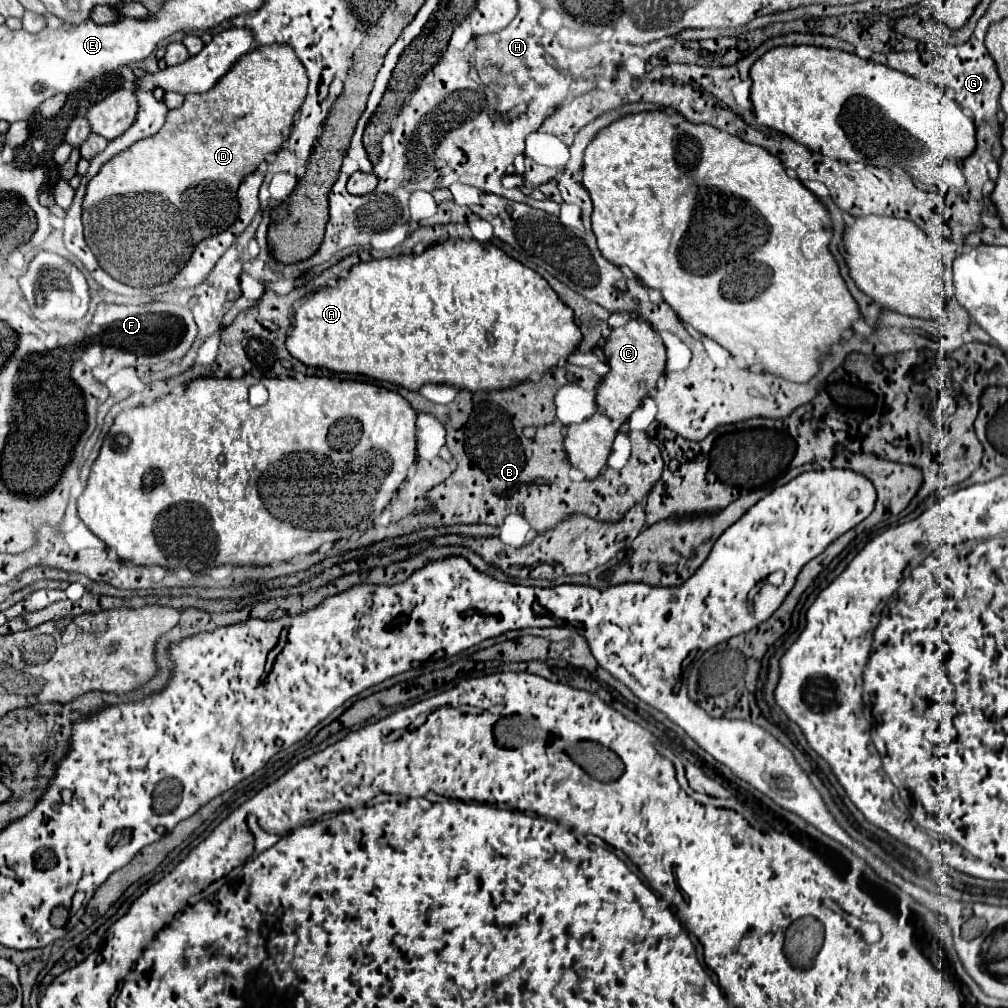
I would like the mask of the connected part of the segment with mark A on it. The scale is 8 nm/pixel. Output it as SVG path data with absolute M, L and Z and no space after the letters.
M448 239L444 243L428 247L420 255L400 255L392 259L378 259L378 261L366 261L356 263L346 279L338 279L336 287L322 287L320 291L308 295L308 299L296 309L292 331L286 337L286 349L292 357L302 361L310 367L324 367L330 371L342 371L342 373L360 373L368 375L372 379L388 381L400 387L406 387L410 391L418 391L424 383L448 383L456 385L460 389L470 391L490 391L490 389L504 389L512 383L520 383L528 379L532 373L544 373L550 367L558 365L562 359L574 353L576 345L580 343L582 333L574 323L574 311L556 297L556 293L550 289L550 285L532 269L524 267L516 259L508 257L502 249L488 245L486 253L482 245L474 239L462 241L462 239Z

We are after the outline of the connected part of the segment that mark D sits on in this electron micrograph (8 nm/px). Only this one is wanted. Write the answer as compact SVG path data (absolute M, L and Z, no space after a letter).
M260 45L256 49L252 49L250 53L242 55L234 67L230 67L230 71L220 77L216 81L216 85L206 91L206 93L188 93L184 95L184 103L178 109L170 109L168 111L168 119L164 123L164 127L142 141L136 141L134 145L130 145L130 149L124 149L122 153L114 155L110 161L106 161L100 171L88 181L86 185L86 195L84 195L84 203L82 203L82 221L84 221L84 237L88 247L92 249L92 253L96 255L100 267L112 275L116 281L122 281L126 285L132 287L154 287L160 283L168 283L190 259L194 247L216 233L222 233L224 229L228 229L236 217L238 217L238 199L236 199L236 189L240 185L240 181L258 169L260 161L264 161L264 157L268 153L274 153L282 147L282 143L288 139L290 135L290 127L292 127L292 119L294 113L298 111L298 107L302 105L304 97L306 97L306 89L308 89L308 77L304 71L304 65L294 57L294 49L290 49L288 45Z

